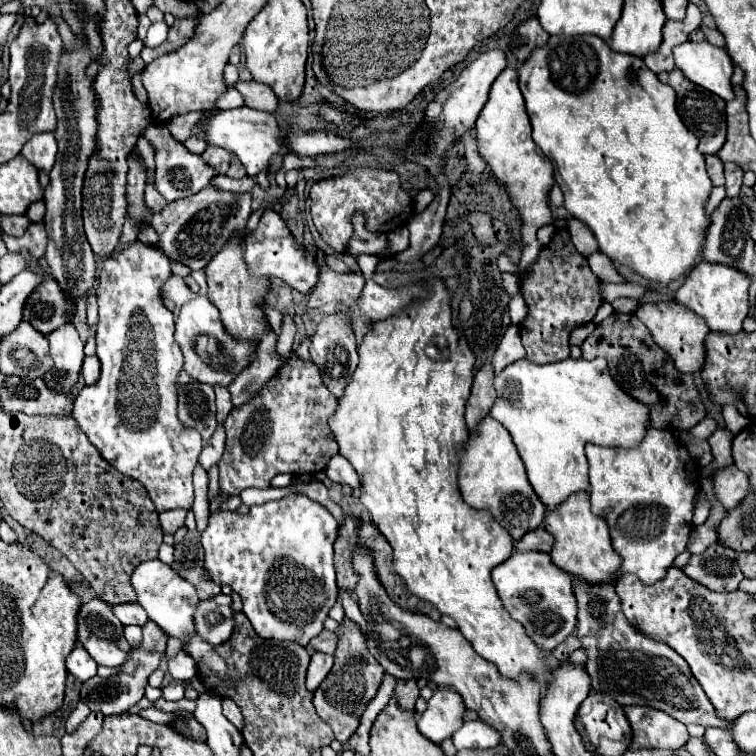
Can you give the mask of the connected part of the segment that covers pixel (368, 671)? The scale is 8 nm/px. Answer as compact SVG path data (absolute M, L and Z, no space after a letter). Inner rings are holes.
M347 617L343 619L343 623L345 623L345 635L339 639L339 645L335 651L335 665L331 673L327 675L327 679L315 691L315 699L313 699L319 717L327 725L331 725L335 739L341 743L345 743L359 727L361 713L365 711L365 705L373 699L373 695L377 693L383 679L383 667L367 651L365 637L361 635L359 627Z

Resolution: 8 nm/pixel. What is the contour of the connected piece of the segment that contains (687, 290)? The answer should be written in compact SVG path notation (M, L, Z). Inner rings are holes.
M701 261L685 279L683 287L677 291L677 301L697 315L701 315L711 331L721 333L739 333L743 319L749 315L749 287L751 279L747 273L739 273L739 269L731 269L727 265L715 265Z

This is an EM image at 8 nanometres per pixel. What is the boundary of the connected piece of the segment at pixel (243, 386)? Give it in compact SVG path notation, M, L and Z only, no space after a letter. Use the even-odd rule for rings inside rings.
M269 331L267 335L263 335L261 343L259 343L259 357L255 363L251 363L247 369L243 369L237 379L229 385L229 393L233 399L233 405L239 407L247 401L251 401L253 397L259 395L259 391L263 387L267 387L267 383L271 379L275 379L275 375L279 373L279 369L287 363L285 357L281 357L275 349L277 345L277 337L273 331Z

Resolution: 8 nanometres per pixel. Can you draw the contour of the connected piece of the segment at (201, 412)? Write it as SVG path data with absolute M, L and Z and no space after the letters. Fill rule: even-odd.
M185 371L177 377L177 415L183 425L189 429L197 429L203 437L203 441L209 441L217 427L215 417L215 395L213 387L207 383L199 383L193 377L189 377Z

